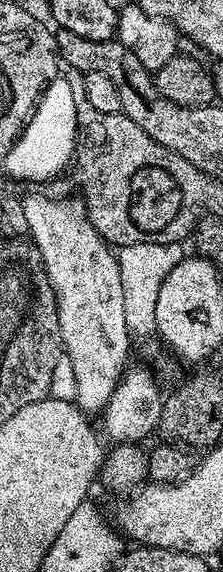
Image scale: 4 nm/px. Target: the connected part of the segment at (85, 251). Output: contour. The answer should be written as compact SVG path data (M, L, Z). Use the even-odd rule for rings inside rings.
M32 194L24 202L24 222L28 225L30 241L42 256L46 276L50 276L50 284L56 293L58 324L62 332L66 357L70 364L74 364L74 378L78 380L75 403L85 412L103 411L129 365L130 335L126 328L126 307L122 304L122 272L119 257L114 253L113 247L109 246L97 232L94 224L90 224L88 208L79 197L47 198L44 194Z

